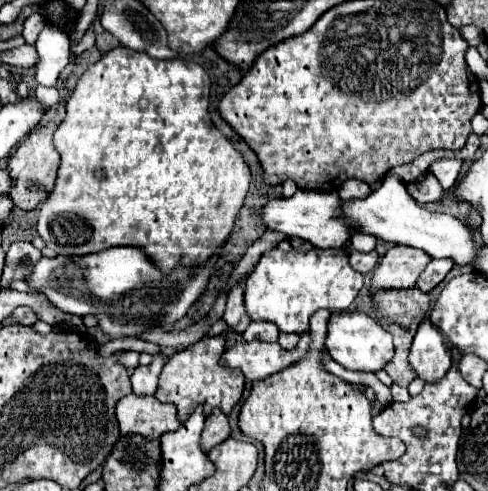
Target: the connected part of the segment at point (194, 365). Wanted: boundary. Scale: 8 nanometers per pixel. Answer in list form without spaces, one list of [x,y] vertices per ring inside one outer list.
[[[216,335],[216,337],[200,339],[192,347],[186,347],[174,353],[166,361],[160,373],[160,385],[156,391],[156,399],[162,403],[174,403],[178,409],[180,423],[184,423],[198,405],[204,407],[206,415],[216,407],[222,409],[222,413],[230,415],[232,407],[240,401],[244,393],[244,375],[238,369],[220,367],[218,361],[222,353],[224,353],[224,337]]]

